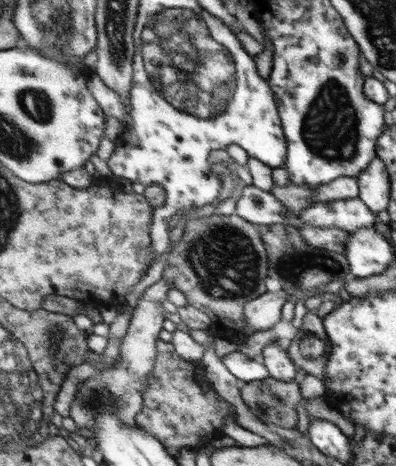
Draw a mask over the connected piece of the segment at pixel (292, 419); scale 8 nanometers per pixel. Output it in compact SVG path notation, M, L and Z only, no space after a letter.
M271 377L241 384L240 395L249 410L266 425L296 427L297 403L303 397L297 381L286 383Z

